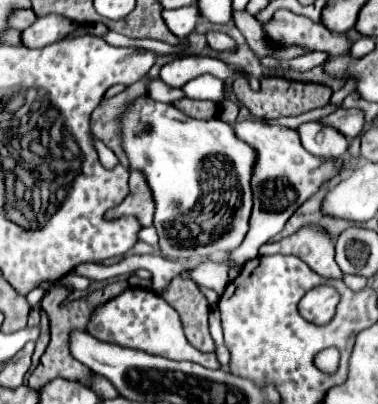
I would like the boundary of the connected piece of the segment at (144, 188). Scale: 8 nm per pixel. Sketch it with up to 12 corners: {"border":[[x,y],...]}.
{"border":[[132,169],[128,197],[108,219],[134,215],[152,225],[154,197],[142,171]]}

